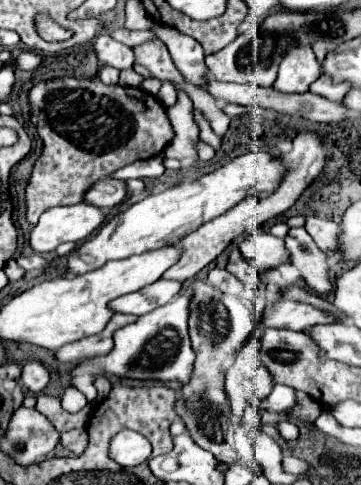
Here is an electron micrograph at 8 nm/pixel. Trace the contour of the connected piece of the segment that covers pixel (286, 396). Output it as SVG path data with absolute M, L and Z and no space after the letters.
M278 383L274 387L274 391L258 403L258 409L266 409L266 411L274 411L274 413L280 413L280 411L286 411L290 407L294 407L298 403L298 397L296 397L296 389L288 387L288 385L282 385Z

